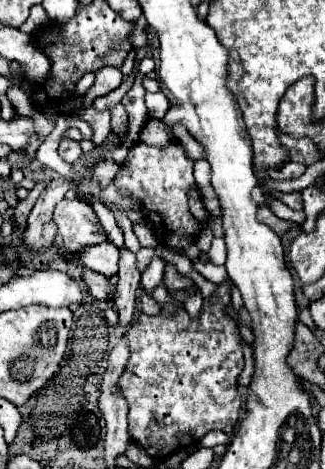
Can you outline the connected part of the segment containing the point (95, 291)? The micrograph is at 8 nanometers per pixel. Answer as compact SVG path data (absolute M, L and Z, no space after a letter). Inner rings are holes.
M83 269L79 273L81 281L85 283L87 291L95 297L95 299L101 299L105 301L107 299L107 285L109 285L109 279L97 271L91 271L91 269Z

